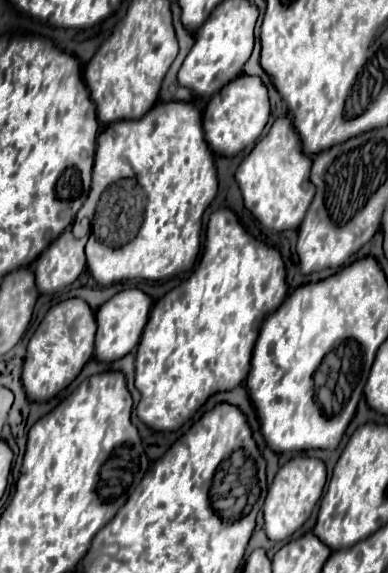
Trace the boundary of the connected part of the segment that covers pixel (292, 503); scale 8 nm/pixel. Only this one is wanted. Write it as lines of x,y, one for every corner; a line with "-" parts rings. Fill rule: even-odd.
294,457
274,477
264,501
264,531
270,541
284,541
294,535
312,515
326,485
326,465
314,457

